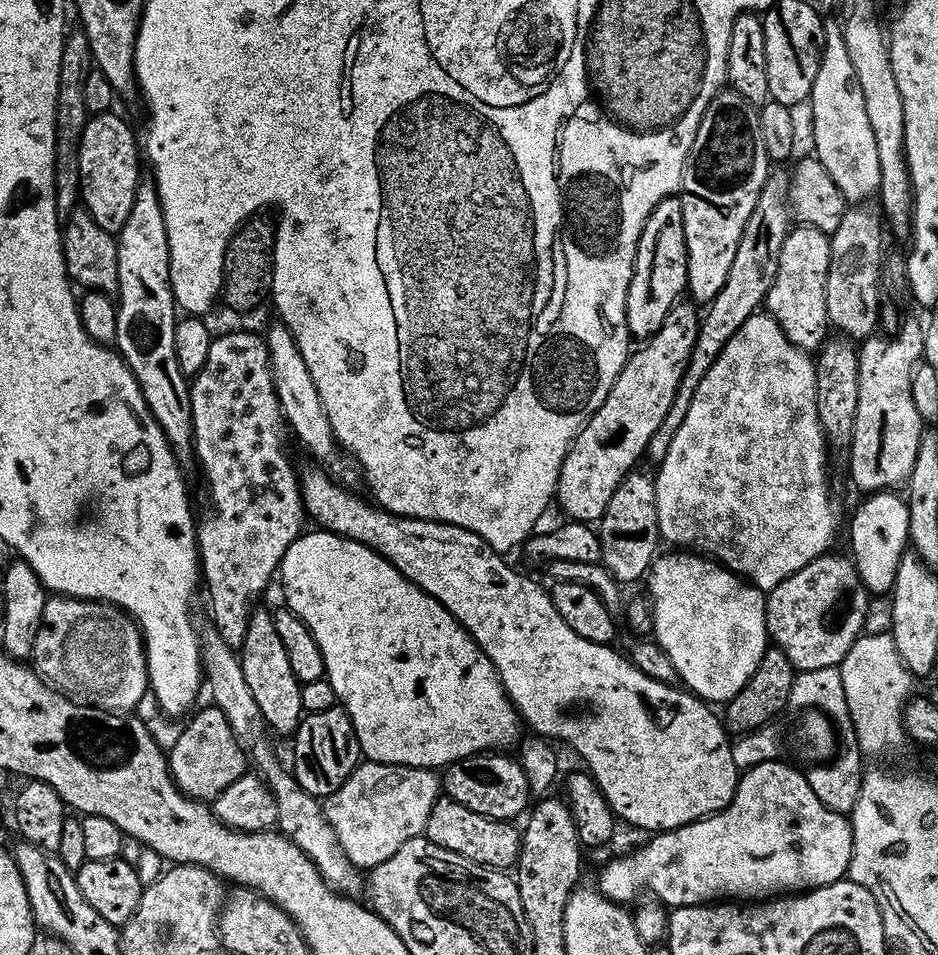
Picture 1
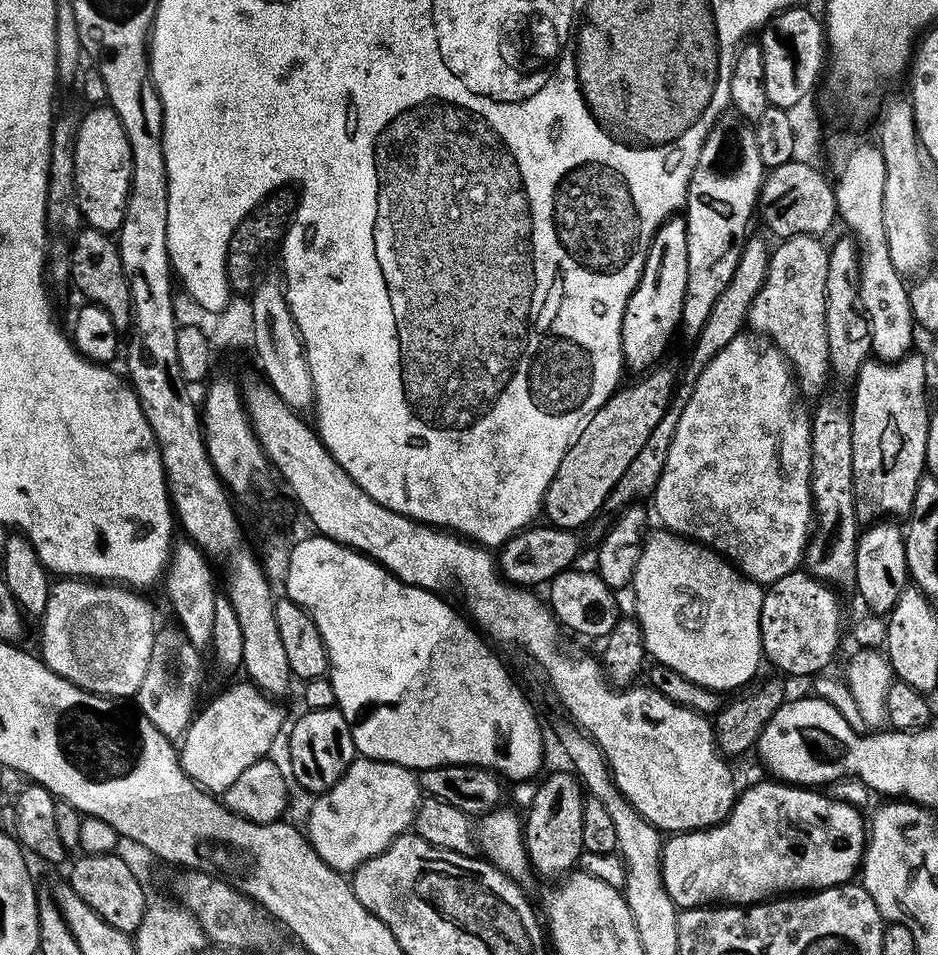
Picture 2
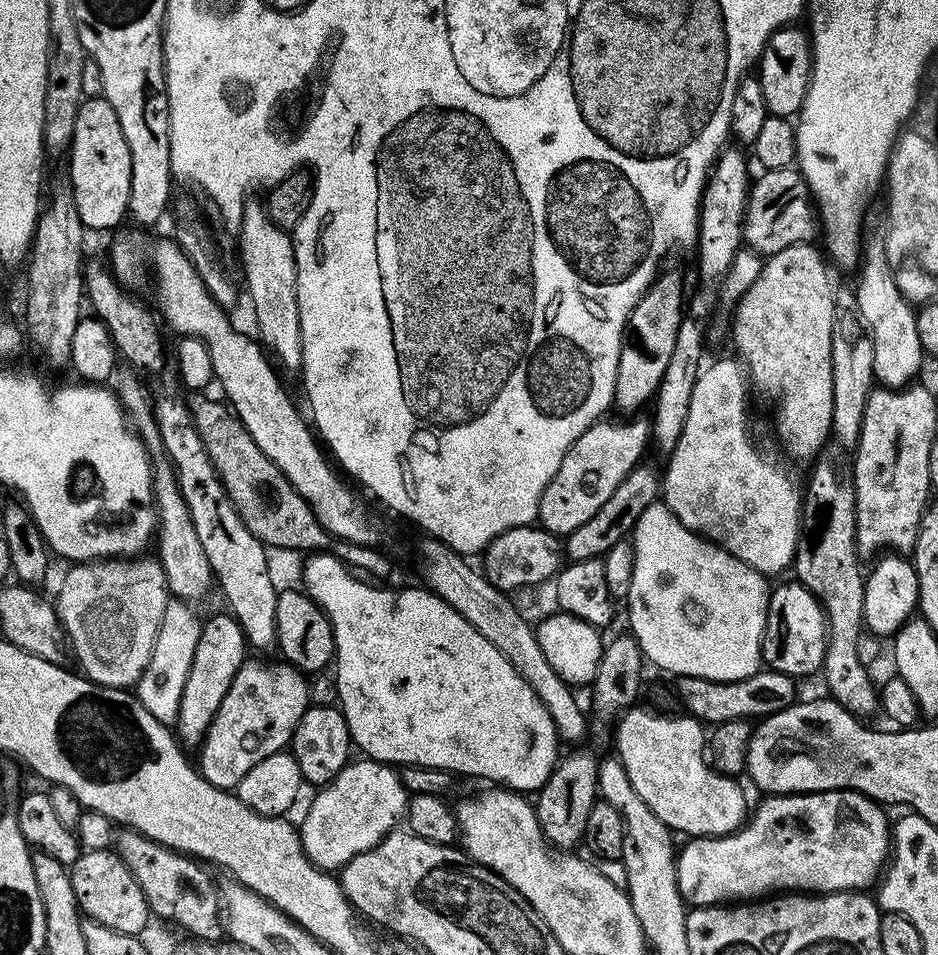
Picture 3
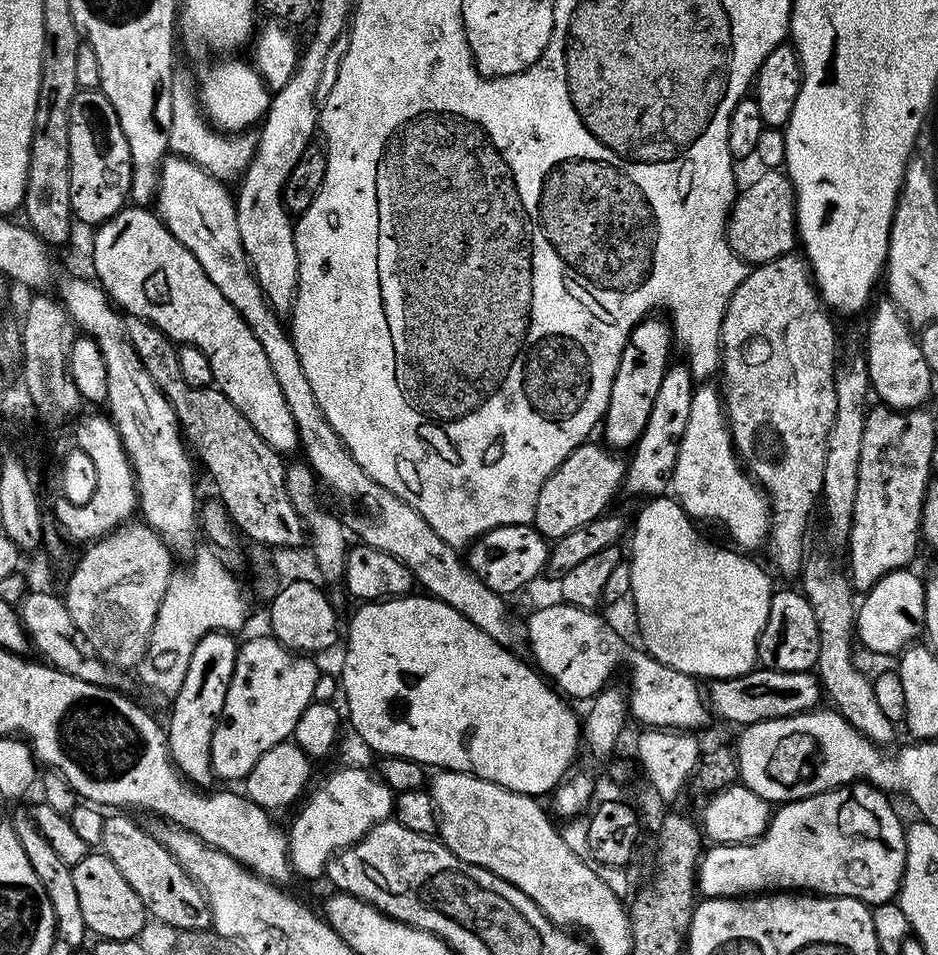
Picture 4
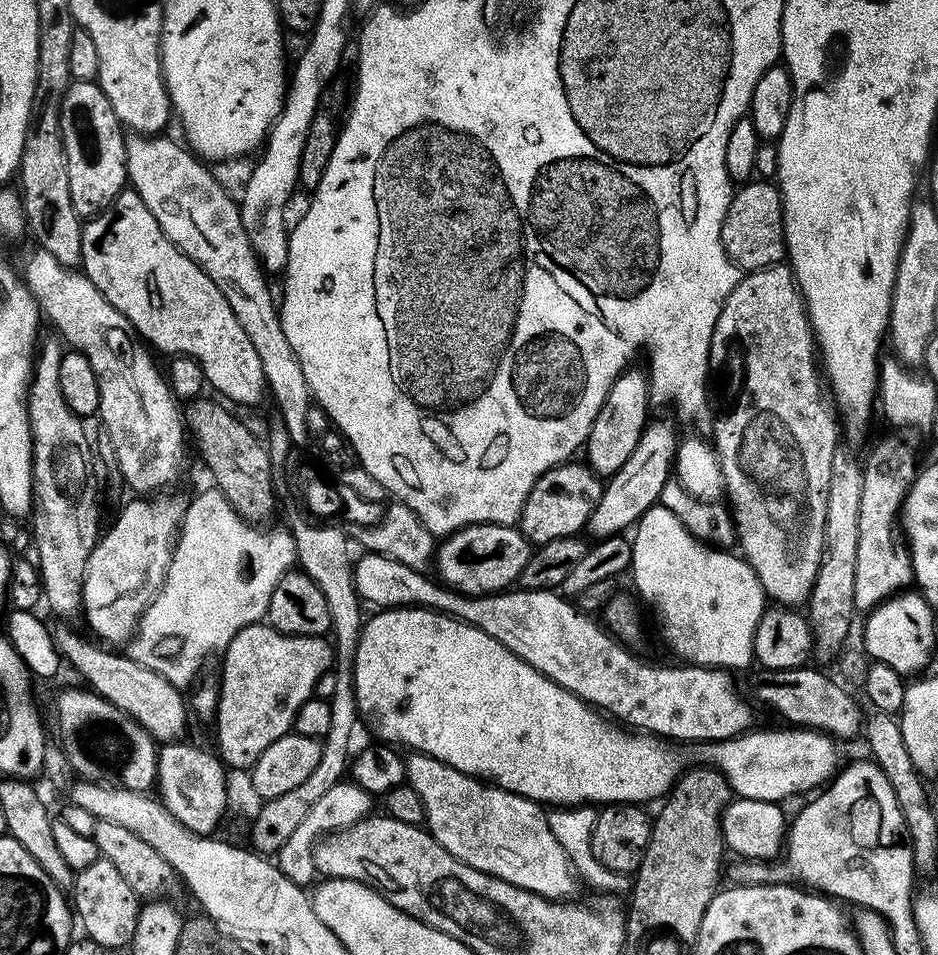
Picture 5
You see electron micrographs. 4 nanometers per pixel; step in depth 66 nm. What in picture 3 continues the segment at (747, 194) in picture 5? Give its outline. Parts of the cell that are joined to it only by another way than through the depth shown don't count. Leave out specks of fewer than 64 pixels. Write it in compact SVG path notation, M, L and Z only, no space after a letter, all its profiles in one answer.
M786 167L784 169L770 169L761 171L761 176L751 181L748 190L748 205L744 211L744 227L742 229L742 240L745 245L748 244L753 253L767 258L778 254L778 250L786 250L786 246L795 244L807 244L813 239L812 235L817 235L818 220L814 215L814 204L810 199L808 184L803 176L795 167Z

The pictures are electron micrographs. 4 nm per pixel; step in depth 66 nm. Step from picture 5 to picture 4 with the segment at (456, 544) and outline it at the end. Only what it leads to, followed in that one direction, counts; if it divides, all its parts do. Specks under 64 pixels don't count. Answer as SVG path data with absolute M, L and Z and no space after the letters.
M507 524L483 532L467 545L466 565L490 590L509 594L543 573L549 549L549 541L532 524Z

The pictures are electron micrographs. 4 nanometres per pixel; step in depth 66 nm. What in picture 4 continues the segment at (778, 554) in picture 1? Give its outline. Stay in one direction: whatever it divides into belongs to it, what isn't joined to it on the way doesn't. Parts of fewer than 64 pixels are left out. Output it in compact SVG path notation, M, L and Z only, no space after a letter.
M700 386L693 391L690 402L690 418L686 422L686 434L682 434L682 442L678 450L676 468L672 471L671 491L675 499L684 507L684 511L692 517L693 521L713 520L721 524L728 531L731 543L740 550L752 550L765 543L768 539L770 527L770 501L762 491L759 484L742 467L736 449L732 447L732 434L728 430L726 408L722 403L722 396L712 388Z

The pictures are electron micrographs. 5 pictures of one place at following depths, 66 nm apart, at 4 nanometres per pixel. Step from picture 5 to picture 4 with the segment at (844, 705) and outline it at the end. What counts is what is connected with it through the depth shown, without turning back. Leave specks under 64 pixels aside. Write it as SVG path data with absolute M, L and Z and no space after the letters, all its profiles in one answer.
M755 668L746 675L709 681L706 700L711 711L738 726L753 724L762 720L793 716L795 713L813 711L822 698L819 677L811 672L774 671Z

